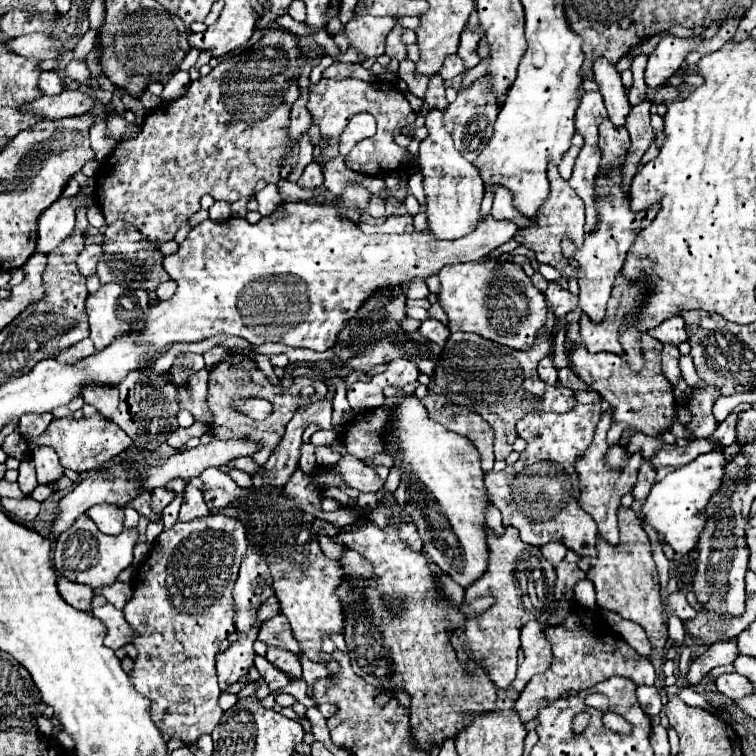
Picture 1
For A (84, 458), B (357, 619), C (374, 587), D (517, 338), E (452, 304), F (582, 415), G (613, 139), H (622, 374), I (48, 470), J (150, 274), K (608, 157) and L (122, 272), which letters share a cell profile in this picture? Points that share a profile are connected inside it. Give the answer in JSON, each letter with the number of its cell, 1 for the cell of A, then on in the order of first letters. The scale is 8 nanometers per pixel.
{"A":1,"B":2,"C":2,"D":3,"E":3,"F":4,"G":5,"H":6,"I":7,"J":8,"K":5,"L":8}

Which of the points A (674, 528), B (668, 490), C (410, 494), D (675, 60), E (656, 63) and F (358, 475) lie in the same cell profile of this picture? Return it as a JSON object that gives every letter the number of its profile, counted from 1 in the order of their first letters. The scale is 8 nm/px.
{"A":1,"B":1,"C":2,"D":3,"E":3,"F":4}

